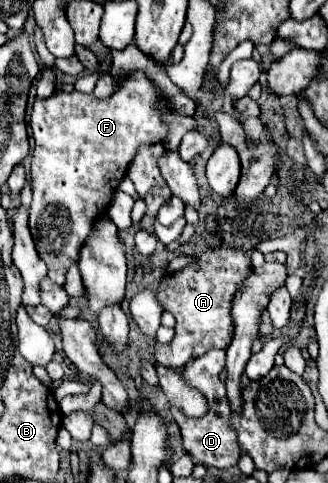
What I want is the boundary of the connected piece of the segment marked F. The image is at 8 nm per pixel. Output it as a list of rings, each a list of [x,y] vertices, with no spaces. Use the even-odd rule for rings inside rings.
[[[143,71],[121,77],[117,91],[107,99],[79,91],[57,91],[53,97],[33,103],[35,149],[31,159],[33,201],[29,229],[53,283],[65,283],[67,267],[79,257],[79,249],[89,237],[97,215],[107,211],[137,149],[165,141],[169,127],[161,117],[163,109],[169,109],[167,99]]]

